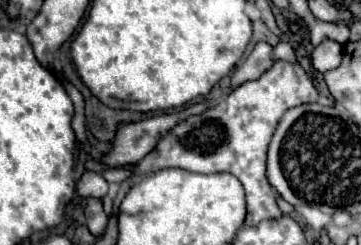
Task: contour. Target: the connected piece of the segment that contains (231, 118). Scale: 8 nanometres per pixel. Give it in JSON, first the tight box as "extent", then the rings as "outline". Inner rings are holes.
{"extent":[102,60,318,226],"outline":[[[274,60],[274,64],[256,80],[248,80],[234,88],[222,102],[216,102],[208,110],[196,116],[188,116],[178,122],[168,134],[160,136],[154,150],[148,152],[134,170],[112,168],[102,176],[110,184],[122,184],[132,176],[144,176],[162,168],[182,168],[188,172],[234,174],[246,190],[246,220],[244,226],[258,226],[262,220],[280,218],[282,212],[276,204],[274,190],[266,180],[266,150],[274,136],[274,130],[286,110],[318,100],[318,90],[300,64],[288,64]]]}

